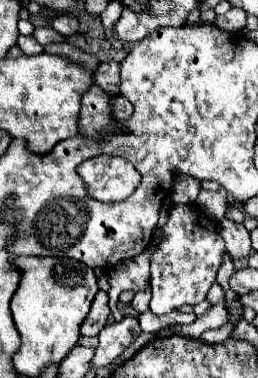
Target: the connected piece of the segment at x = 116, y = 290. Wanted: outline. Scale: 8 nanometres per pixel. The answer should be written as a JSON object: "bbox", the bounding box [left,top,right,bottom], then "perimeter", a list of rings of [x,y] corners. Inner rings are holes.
{"bbox":[109,238,157,322],"perimeter":[[[155,238],[151,240],[149,248],[145,252],[141,252],[141,256],[135,256],[133,260],[123,260],[121,264],[117,264],[117,268],[113,268],[109,272],[109,306],[115,321],[119,322],[123,319],[123,314],[118,312],[117,304],[119,294],[123,290],[131,290],[131,292],[141,292],[147,290],[149,286],[149,262],[151,256],[155,252],[157,242]]]}

